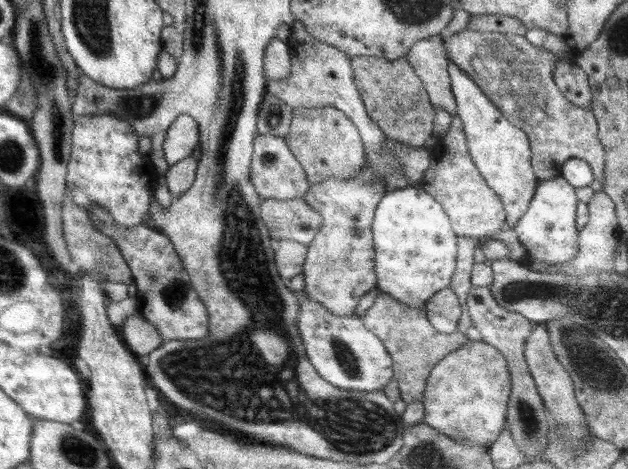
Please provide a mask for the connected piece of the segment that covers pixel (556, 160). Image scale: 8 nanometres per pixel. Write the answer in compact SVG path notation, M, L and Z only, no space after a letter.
M469 28L443 40L448 58L477 83L477 88L488 96L513 126L520 128L528 136L532 152L531 166L539 182L559 177L563 163L573 158L588 162L593 178L602 186L605 184L604 148L598 137L598 122L595 115L590 108L574 105L567 100L554 81L556 64L559 61L573 61L573 53L553 54L544 48L533 46L524 36L513 33L479 32Z

